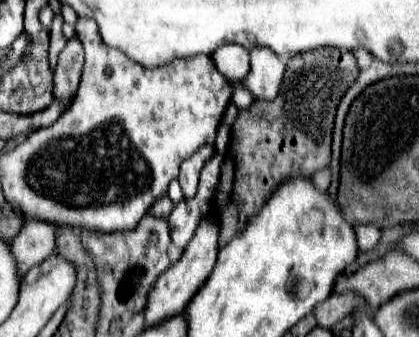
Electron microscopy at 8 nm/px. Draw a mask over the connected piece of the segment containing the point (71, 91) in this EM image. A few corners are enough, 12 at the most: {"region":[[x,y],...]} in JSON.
{"region":[[78,37],[68,39],[54,71],[54,99],[76,95],[84,49]]}

